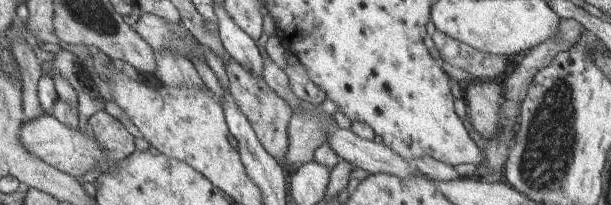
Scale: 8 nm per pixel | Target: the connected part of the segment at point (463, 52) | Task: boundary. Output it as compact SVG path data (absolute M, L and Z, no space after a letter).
M436 31L433 35L435 50L450 66L466 70L475 80L487 78L494 80L506 70L509 58L502 55L475 52L466 43L454 40L446 34Z

